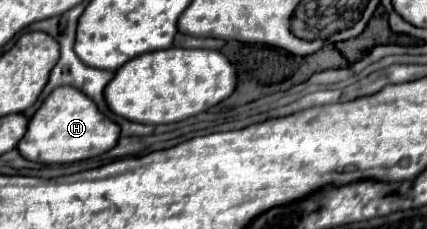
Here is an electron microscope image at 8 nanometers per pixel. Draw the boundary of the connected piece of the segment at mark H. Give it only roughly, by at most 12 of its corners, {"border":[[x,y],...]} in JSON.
{"border":[[56,88],[18,150],[68,164],[114,148],[120,126],[76,88]]}

